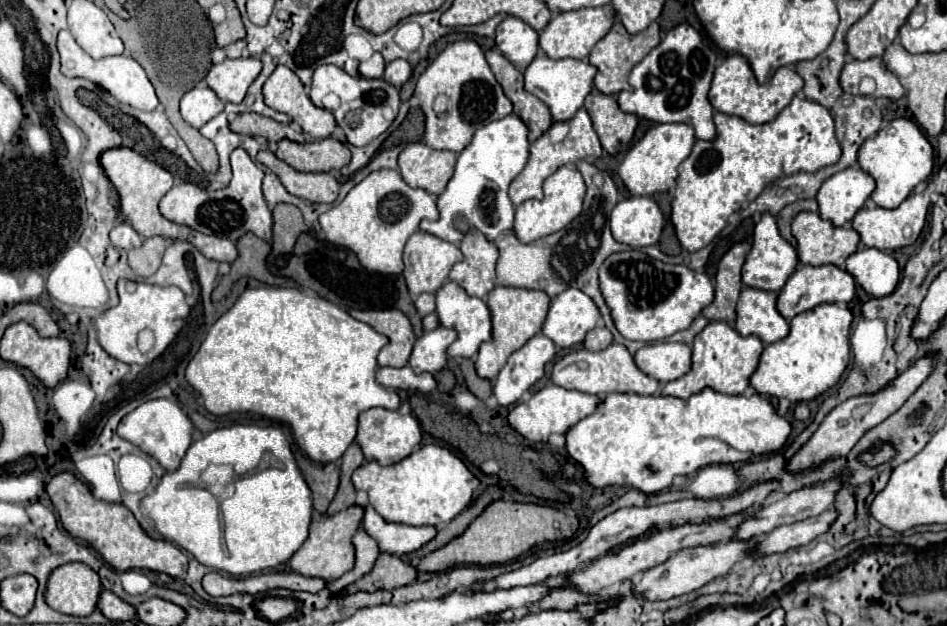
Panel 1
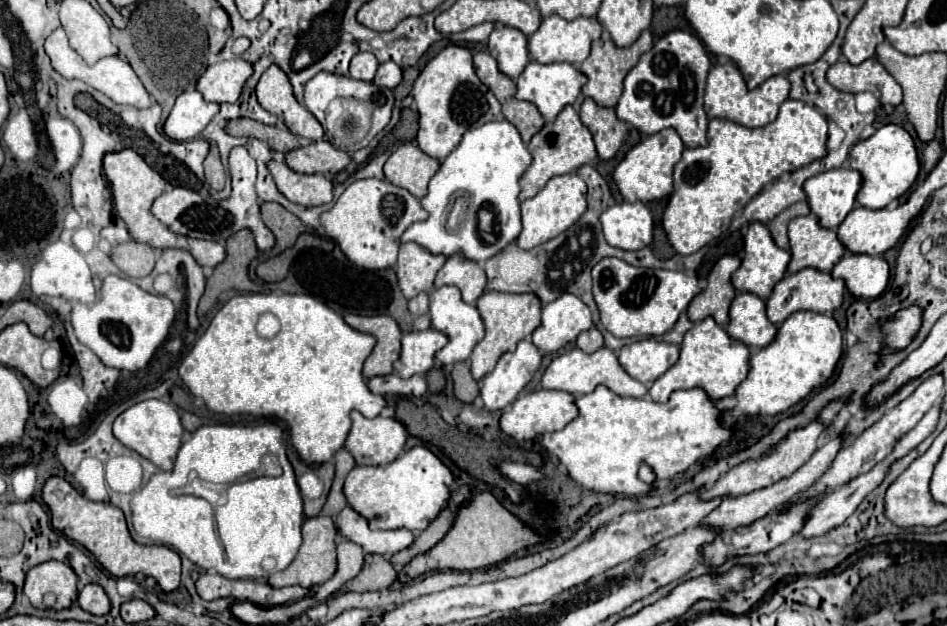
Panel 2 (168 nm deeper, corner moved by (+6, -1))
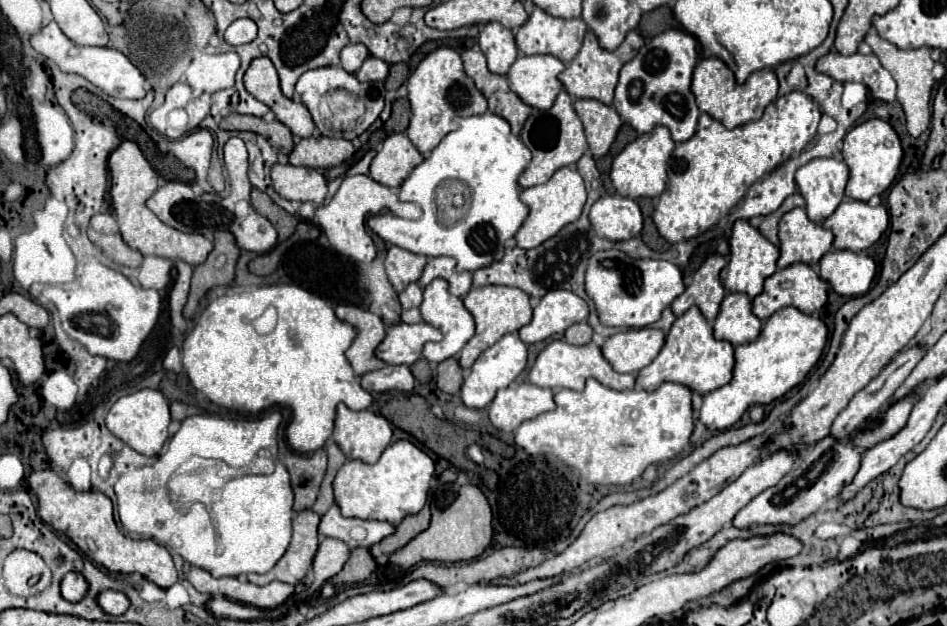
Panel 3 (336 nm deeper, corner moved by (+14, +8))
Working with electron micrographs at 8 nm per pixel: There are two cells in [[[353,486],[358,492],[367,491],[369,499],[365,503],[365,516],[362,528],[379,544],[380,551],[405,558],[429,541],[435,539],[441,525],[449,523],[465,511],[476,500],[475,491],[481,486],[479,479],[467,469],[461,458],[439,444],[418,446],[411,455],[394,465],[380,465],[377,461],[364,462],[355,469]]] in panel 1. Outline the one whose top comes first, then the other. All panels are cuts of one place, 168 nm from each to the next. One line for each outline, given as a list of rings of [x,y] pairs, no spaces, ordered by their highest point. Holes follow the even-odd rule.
[[[439,444],[418,446],[394,465],[364,462],[353,472],[352,483],[358,492],[363,489],[369,493],[366,503],[385,520],[416,527],[441,527],[454,520],[476,500],[475,491],[481,486],[461,458]]]
[[[365,503],[362,528],[376,539],[380,551],[403,558],[435,539],[439,530],[436,526],[416,527],[389,522],[368,503]]]

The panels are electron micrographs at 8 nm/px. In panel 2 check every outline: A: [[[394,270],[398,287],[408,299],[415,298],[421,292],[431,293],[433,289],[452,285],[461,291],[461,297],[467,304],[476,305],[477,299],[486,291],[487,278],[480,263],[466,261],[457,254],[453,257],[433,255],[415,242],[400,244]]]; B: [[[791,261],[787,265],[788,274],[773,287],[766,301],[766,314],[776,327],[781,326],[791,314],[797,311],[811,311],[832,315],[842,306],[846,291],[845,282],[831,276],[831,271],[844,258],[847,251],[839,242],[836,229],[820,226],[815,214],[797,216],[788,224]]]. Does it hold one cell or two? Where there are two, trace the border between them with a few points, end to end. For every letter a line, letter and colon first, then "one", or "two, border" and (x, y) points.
A: two, border (446, 257), (435, 274), (434, 288)
B: two, border (829, 273), (814, 267), (802, 267), (788, 274)

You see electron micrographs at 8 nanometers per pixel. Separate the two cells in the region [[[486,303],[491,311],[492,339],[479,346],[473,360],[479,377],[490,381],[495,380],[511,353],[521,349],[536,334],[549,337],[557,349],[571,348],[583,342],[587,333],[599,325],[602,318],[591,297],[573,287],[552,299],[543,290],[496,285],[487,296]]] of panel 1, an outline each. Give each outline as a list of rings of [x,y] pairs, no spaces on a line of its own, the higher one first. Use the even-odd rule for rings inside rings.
[[[500,285],[493,288],[486,299],[492,317],[492,339],[479,346],[479,350],[473,359],[479,377],[494,381],[511,353],[521,349],[531,337],[542,332],[552,300],[543,290]]]
[[[570,287],[550,302],[541,334],[549,337],[557,349],[571,348],[584,341],[587,333],[599,325],[602,315],[591,297]]]

